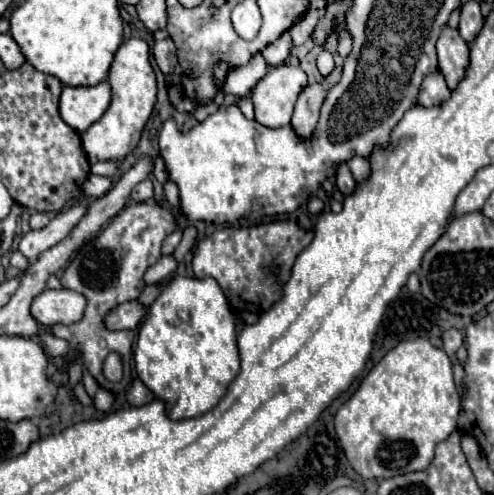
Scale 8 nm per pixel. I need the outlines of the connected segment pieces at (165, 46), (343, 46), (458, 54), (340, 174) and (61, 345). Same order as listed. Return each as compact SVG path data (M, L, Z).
M172 39L156 41L152 53L154 53L156 65L160 67L160 71L162 71L164 75L168 75L168 73L174 71L174 67L176 67L178 61L176 61L176 45L174 45Z
M340 29L340 33L338 33L338 53L340 53L340 57L346 59L350 49L352 49L352 35L348 33L348 29Z
M444 27L436 41L438 49L438 69L446 77L446 83L450 89L456 89L458 81L464 77L464 71L468 67L468 45L464 39L460 39L458 31L452 27Z
M346 163L336 167L336 187L342 191L342 195L350 195L356 189L356 181L354 181L350 169L346 167Z
M42 333L38 337L43 342L46 352L55 358L63 357L69 351L68 343L63 339L56 338L52 334Z

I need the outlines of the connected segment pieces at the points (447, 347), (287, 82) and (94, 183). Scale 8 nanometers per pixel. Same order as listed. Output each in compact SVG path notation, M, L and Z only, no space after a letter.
M448 329L448 331L442 333L442 349L444 349L448 355L456 353L462 343L464 343L464 337L462 337L462 333L460 333L458 329Z
M278 65L252 91L256 121L264 127L284 127L290 123L294 103L300 91L308 85L306 73L294 65Z
M90 173L82 185L82 193L88 197L102 197L110 187L112 187L112 179Z

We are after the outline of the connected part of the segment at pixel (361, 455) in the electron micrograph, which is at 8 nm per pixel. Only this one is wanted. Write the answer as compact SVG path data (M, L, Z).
M418 337L400 341L388 351L364 377L358 391L338 409L334 428L338 445L342 447L350 465L364 479L396 477L412 471L424 471L434 459L434 447L444 441L454 429L460 413L460 395L452 377L452 363L448 355L434 347L428 339Z

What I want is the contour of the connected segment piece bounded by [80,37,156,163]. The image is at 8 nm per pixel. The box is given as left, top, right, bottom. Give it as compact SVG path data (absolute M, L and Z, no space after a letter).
M128 39L116 51L114 63L110 67L108 83L112 87L112 103L106 113L88 131L80 133L82 149L90 163L98 161L120 161L134 151L140 141L142 129L152 115L156 103L156 75L150 65L150 49L142 39Z

